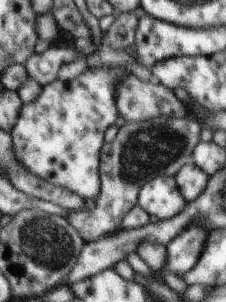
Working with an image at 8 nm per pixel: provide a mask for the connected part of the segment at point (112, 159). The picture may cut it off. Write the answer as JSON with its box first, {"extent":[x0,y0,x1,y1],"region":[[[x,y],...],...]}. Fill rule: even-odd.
{"extent":[67,117,201,242],"region":[[[193,117],[186,118],[152,118],[148,122],[128,123],[119,127],[115,140],[105,143],[102,147],[99,170],[101,179],[101,192],[97,197],[94,209],[71,210],[67,220],[76,228],[85,242],[100,239],[105,235],[116,233],[121,229],[122,218],[132,209],[138,201],[142,186],[155,173],[158,175],[175,176],[177,171],[192,161],[193,149],[200,141],[201,125]]]}

